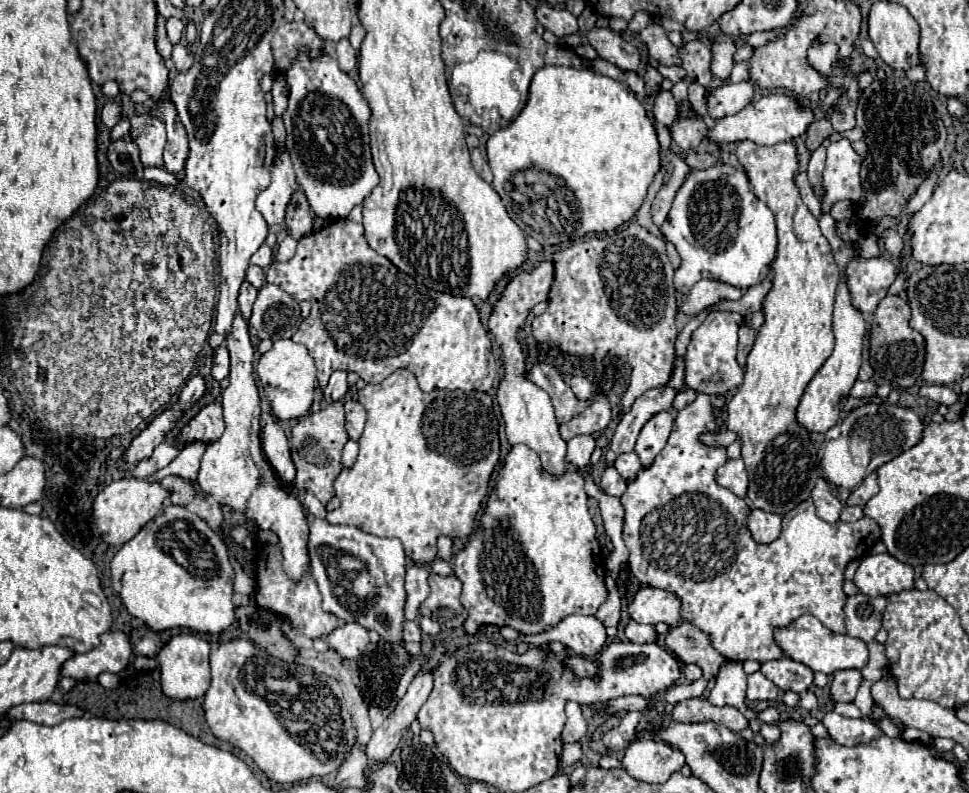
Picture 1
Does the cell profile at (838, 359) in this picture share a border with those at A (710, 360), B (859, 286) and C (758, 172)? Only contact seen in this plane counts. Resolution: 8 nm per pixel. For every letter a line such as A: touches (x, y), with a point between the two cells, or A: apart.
A: apart
B: touches (850, 296)
C: touches (823, 363)

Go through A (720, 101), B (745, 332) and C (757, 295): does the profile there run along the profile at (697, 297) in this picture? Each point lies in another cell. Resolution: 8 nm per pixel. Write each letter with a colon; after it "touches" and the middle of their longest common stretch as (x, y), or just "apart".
A: apart
B: apart
C: touches (726, 299)

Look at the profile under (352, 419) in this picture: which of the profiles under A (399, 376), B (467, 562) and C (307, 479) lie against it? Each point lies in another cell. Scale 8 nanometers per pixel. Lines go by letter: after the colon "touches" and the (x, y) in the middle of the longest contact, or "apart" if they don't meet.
A: touches (365, 418)
B: apart
C: touches (344, 419)

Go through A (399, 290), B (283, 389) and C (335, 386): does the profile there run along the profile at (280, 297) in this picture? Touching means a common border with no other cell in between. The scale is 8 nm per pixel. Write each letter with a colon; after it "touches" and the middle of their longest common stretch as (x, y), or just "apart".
A: touches (284, 291)
B: touches (281, 338)
C: apart

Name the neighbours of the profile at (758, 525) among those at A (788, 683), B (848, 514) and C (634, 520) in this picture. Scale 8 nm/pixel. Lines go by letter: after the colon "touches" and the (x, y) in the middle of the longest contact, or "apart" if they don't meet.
A: apart
B: apart
C: touches (751, 533)

